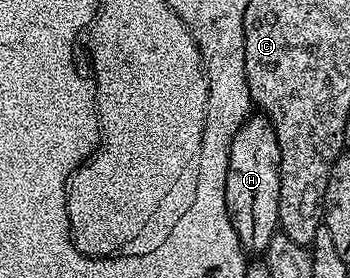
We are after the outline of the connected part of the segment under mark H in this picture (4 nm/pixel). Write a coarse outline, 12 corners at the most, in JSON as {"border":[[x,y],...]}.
{"border":[[267,115],[232,139],[226,204],[247,253],[279,234],[280,145]]}

